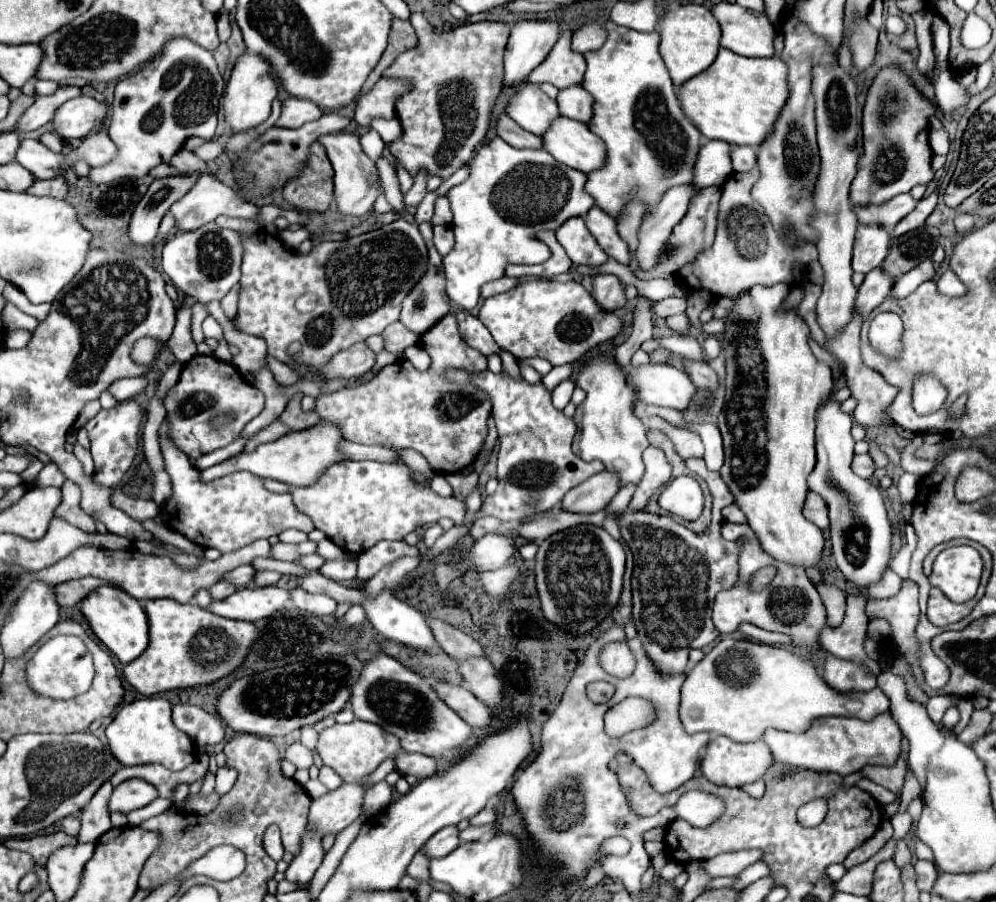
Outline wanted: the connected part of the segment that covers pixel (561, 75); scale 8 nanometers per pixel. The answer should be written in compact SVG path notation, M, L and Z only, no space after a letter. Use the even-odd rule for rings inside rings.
M564 29L560 33L558 43L552 47L548 57L538 65L538 69L528 75L530 83L552 83L558 89L582 83L586 61L584 55L570 49L570 37L570 29Z

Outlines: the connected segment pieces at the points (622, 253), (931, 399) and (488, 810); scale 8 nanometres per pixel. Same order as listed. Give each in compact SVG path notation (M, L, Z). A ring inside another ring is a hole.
M592 207L586 213L586 227L590 233L596 237L598 245L606 251L608 257L614 257L616 261L628 265L630 255L628 255L628 245L622 241L622 237L616 231L616 223L610 215L606 215L600 207Z
M916 373L912 381L912 403L920 415L938 411L947 398L947 390L932 373Z
M488 805L470 819L470 825L484 825L484 823L492 823L492 821L496 821L496 811L494 811L494 807Z

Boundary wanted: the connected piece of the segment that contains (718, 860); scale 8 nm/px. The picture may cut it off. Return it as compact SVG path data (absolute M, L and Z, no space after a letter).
M738 851L738 853L722 853L722 855L716 855L708 861L704 861L704 869L710 877L730 877L730 875L738 875L742 873L748 865L760 861L762 857L762 851Z

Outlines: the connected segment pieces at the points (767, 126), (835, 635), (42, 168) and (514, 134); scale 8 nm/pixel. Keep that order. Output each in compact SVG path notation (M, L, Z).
M722 47L718 59L714 59L702 75L682 83L678 99L684 115L704 137L728 141L730 145L758 147L772 131L772 125L788 99L786 73L786 63L782 59L750 59Z
M858 589L848 593L848 611L840 627L830 629L824 627L820 633L820 643L828 653L834 653L838 659L850 659L866 665L866 669L872 675L878 675L880 663L870 659L864 651L864 639L866 639L866 625L868 617L864 615L866 595Z
M22 139L16 151L16 161L26 167L36 179L54 179L62 163L62 155L52 153L36 139Z
M502 113L498 117L496 133L498 133L498 137L502 137L506 143L510 143L514 147L532 147L532 149L542 147L542 139L538 135L530 135L530 131L518 127L518 123L514 123L506 113Z

